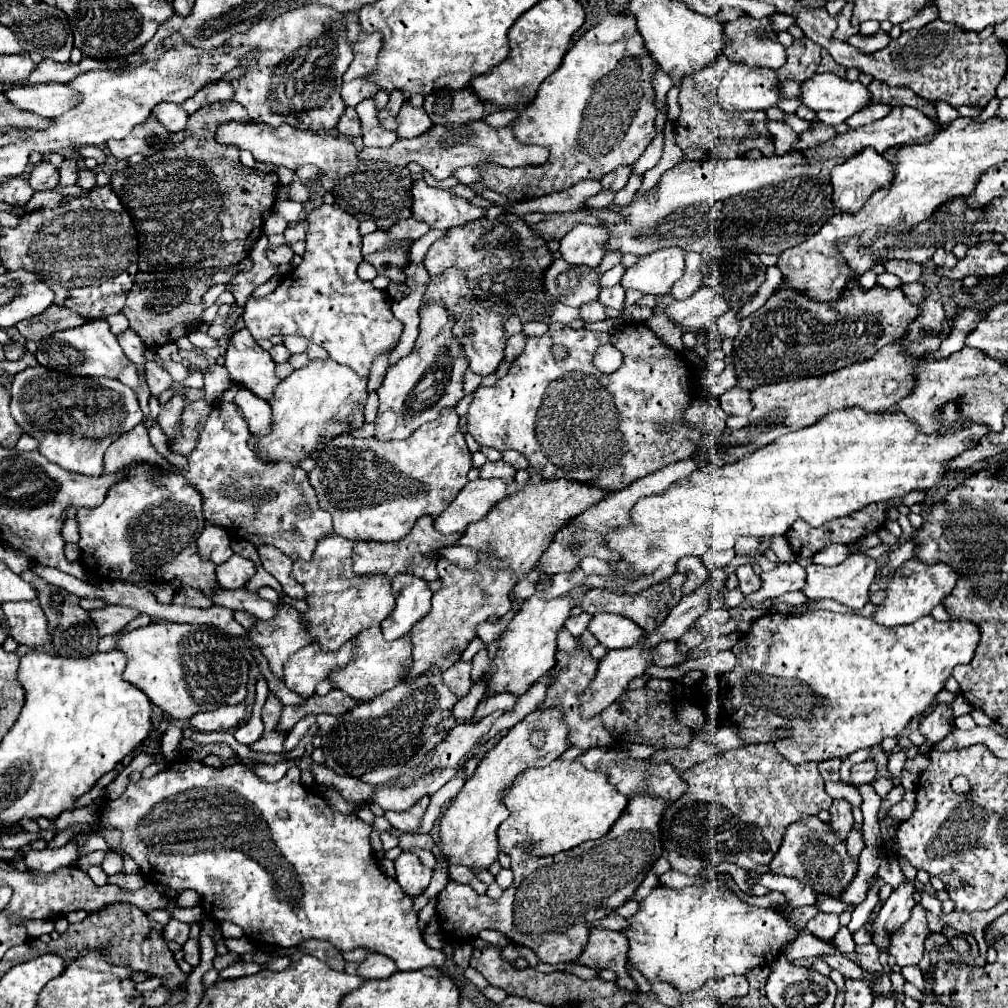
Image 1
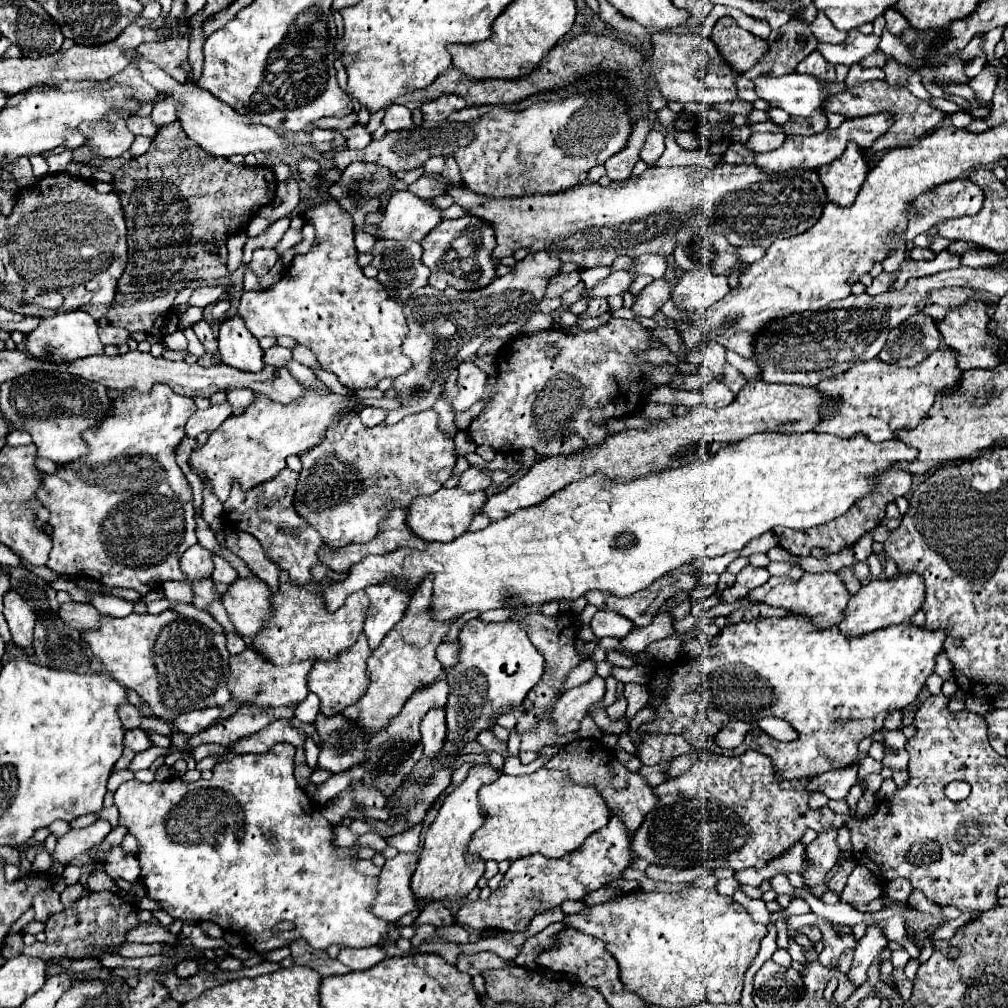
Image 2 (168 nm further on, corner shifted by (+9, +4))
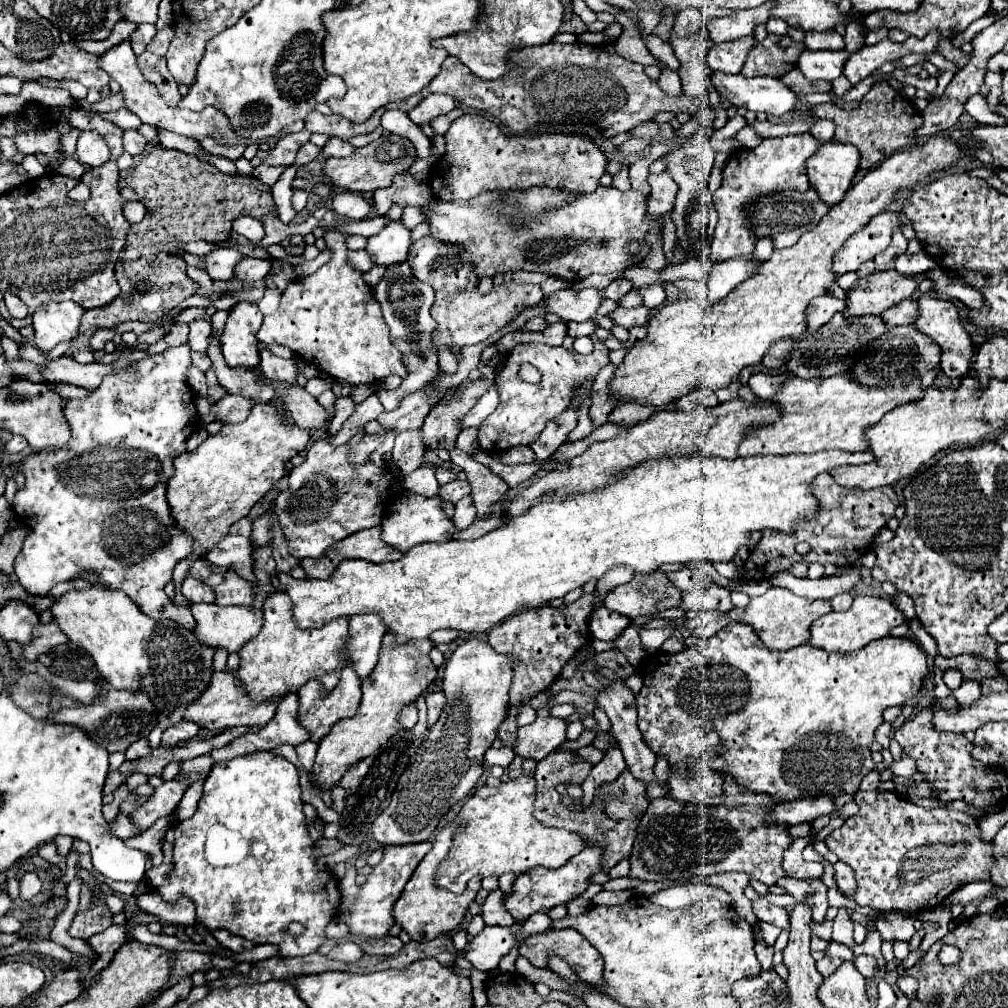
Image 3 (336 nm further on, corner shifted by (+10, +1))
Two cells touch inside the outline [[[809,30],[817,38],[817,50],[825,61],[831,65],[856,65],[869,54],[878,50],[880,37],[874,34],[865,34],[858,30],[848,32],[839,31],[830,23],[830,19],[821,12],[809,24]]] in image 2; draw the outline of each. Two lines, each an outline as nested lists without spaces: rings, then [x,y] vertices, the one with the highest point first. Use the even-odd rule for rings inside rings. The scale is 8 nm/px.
[[[821,12],[817,13],[817,17],[809,24],[809,30],[820,43],[839,44],[847,38],[847,32],[837,30]]]
[[[852,30],[847,32],[845,41],[839,44],[818,43],[816,51],[833,66],[852,66],[878,50],[880,42],[881,39],[877,35],[863,35],[858,30]]]

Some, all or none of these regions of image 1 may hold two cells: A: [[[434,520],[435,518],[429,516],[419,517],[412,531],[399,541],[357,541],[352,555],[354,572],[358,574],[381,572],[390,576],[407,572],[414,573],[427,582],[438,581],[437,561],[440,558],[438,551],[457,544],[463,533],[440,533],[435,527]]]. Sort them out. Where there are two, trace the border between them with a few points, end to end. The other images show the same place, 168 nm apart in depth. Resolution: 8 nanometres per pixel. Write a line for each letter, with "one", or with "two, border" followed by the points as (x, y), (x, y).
A: one

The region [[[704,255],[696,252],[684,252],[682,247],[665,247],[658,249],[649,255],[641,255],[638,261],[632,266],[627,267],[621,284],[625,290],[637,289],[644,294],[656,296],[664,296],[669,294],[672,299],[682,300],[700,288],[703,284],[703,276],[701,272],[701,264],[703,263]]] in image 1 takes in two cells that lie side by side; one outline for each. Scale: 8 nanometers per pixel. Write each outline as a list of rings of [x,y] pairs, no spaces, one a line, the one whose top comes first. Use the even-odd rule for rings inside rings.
[[[677,246],[641,255],[636,263],[627,267],[621,284],[625,290],[637,289],[644,294],[669,294],[672,285],[684,275],[686,255],[687,252]]]
[[[687,252],[685,256],[685,271],[684,275],[672,285],[669,295],[672,299],[682,300],[700,288],[703,284],[703,276],[701,272],[701,264],[703,263],[704,255],[696,252]]]

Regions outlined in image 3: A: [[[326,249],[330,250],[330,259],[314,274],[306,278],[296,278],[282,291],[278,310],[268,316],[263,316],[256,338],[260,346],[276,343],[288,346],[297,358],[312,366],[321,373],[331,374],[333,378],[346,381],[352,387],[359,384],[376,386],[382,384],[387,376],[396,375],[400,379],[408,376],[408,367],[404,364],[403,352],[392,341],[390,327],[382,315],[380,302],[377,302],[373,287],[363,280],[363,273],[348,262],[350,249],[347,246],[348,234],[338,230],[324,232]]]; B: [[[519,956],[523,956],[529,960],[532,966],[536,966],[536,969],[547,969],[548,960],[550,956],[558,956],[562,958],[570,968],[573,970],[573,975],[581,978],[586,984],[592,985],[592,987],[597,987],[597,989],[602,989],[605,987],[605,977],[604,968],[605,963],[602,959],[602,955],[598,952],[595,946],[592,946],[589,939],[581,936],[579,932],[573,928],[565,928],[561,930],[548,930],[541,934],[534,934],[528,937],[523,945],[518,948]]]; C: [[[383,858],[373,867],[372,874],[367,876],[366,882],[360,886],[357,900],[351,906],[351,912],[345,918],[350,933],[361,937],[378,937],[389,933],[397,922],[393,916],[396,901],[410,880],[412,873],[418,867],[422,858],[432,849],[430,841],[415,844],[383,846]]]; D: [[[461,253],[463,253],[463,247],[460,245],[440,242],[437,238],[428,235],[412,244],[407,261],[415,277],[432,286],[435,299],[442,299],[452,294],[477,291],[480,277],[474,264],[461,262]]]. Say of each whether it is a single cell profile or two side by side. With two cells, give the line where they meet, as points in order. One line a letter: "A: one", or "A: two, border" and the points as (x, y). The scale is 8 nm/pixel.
A: one
B: one
C: one
D: one

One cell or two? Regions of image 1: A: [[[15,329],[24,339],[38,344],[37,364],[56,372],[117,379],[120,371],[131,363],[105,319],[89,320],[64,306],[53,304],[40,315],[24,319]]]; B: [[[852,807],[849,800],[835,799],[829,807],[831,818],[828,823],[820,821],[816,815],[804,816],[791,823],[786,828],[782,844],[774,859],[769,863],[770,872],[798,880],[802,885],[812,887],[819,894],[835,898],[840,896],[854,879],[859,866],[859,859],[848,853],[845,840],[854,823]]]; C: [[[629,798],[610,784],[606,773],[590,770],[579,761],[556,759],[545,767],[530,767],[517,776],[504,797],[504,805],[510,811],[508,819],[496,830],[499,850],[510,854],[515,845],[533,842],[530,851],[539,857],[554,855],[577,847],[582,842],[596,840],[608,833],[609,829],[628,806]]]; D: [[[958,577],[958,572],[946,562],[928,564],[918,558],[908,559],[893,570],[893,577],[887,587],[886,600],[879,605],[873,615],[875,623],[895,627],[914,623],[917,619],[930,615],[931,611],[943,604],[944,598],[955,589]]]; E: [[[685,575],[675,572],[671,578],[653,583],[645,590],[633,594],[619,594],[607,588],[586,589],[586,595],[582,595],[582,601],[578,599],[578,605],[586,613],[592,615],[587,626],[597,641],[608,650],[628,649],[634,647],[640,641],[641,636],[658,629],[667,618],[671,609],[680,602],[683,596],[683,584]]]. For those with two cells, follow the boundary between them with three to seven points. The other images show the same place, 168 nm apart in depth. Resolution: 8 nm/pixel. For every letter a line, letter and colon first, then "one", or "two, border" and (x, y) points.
A: two, border (89, 321), (79, 326), (57, 330), (45, 336), (37, 343)
B: two, border (829, 821), (830, 827), (844, 840)
C: one
D: one
E: two, border (592, 615), (598, 612), (620, 614), (633, 620), (645, 633)

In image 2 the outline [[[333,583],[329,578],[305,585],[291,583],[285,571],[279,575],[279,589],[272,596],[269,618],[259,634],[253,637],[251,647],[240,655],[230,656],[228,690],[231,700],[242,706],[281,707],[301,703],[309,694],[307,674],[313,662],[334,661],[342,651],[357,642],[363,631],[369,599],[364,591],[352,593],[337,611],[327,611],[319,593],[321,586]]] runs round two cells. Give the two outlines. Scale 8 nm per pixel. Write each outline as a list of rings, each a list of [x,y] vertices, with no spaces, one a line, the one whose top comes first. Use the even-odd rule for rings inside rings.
[[[285,571],[280,572],[279,589],[269,601],[271,614],[259,634],[253,637],[253,650],[273,665],[284,666],[307,659],[314,662],[334,661],[339,653],[353,647],[363,631],[369,599],[365,590],[359,591],[349,595],[337,611],[327,611],[325,600],[319,592],[322,590],[321,586],[331,583],[332,580],[325,578],[297,585],[291,583]]]
[[[252,647],[245,648],[240,655],[230,656],[228,690],[231,700],[237,701],[242,706],[245,704],[253,707],[281,707],[301,703],[309,694],[307,688],[307,674],[312,669],[312,659],[307,659],[291,665],[273,665],[256,653]]]

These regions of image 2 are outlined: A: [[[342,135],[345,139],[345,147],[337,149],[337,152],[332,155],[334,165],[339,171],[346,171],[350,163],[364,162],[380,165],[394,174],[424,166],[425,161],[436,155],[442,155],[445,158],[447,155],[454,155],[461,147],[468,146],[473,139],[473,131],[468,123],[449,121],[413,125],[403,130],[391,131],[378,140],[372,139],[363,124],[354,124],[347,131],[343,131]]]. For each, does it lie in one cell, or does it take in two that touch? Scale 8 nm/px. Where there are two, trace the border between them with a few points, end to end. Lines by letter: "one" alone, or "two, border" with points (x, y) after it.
A: two, border (372, 140), (360, 149), (345, 147)

